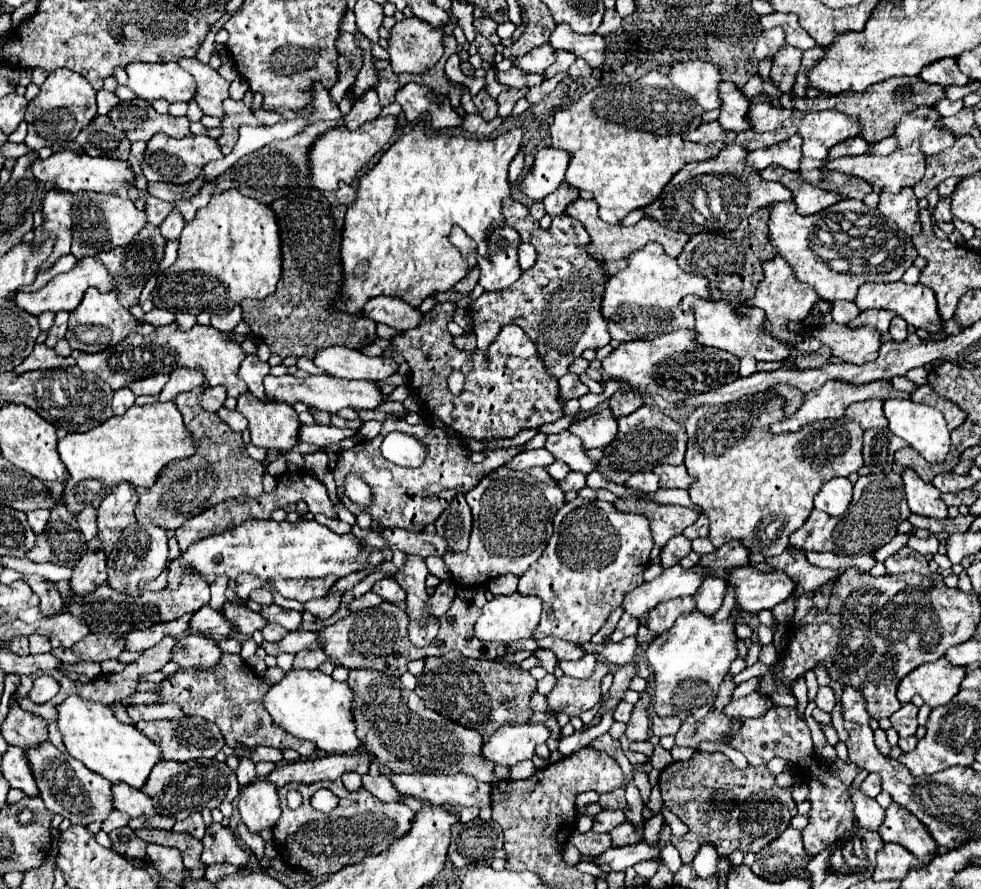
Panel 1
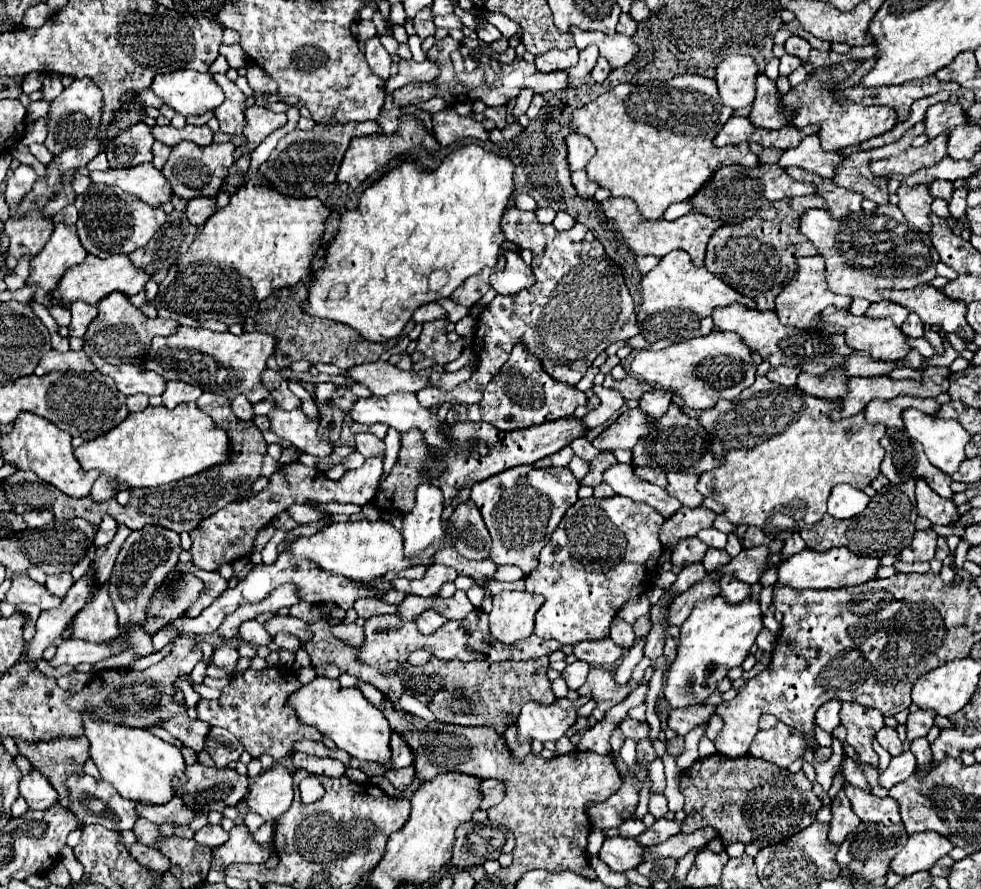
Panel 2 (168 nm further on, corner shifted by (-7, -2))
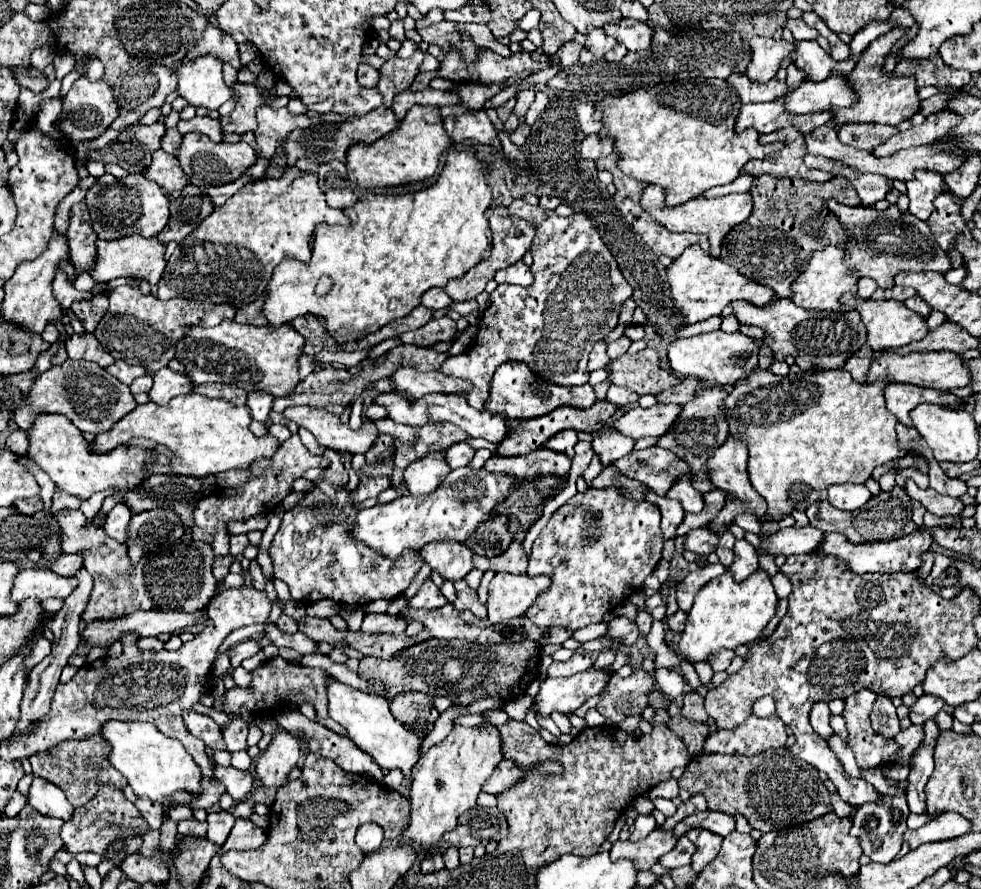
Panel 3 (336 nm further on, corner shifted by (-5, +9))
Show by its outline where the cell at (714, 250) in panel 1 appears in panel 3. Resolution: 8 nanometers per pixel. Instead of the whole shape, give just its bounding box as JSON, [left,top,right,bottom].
[720,174,858,298]

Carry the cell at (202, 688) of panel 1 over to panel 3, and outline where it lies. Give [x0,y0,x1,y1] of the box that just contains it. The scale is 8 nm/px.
[222,656,346,736]

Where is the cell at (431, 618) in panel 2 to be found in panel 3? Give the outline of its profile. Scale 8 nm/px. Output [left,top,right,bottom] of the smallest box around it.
[408,578,448,610]

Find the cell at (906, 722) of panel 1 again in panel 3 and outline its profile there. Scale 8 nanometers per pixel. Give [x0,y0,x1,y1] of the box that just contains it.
[908,694,944,724]

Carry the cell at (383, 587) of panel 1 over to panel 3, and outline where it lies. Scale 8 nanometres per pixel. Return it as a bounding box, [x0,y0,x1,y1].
[420,540,474,582]

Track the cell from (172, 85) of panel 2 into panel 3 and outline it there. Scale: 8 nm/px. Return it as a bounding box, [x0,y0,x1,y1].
[176,56,232,110]

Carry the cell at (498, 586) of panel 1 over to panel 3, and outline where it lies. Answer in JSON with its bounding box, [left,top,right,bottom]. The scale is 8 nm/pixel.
[472,536,528,574]

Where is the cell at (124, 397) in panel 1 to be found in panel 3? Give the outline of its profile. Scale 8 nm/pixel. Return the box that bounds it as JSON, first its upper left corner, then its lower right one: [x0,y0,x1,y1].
[130,374,152,394]

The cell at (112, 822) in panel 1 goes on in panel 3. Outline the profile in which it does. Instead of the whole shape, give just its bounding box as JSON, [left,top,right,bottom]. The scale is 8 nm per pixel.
[160,816,178,852]

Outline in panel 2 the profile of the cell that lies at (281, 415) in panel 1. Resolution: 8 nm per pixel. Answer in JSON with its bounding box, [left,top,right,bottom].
[268,407,332,457]

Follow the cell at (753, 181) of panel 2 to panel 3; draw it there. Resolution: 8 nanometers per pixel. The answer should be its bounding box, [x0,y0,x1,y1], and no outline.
[742,128,832,182]

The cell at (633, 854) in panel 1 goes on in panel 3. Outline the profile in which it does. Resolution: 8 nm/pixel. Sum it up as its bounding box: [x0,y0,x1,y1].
[674,812,734,836]

